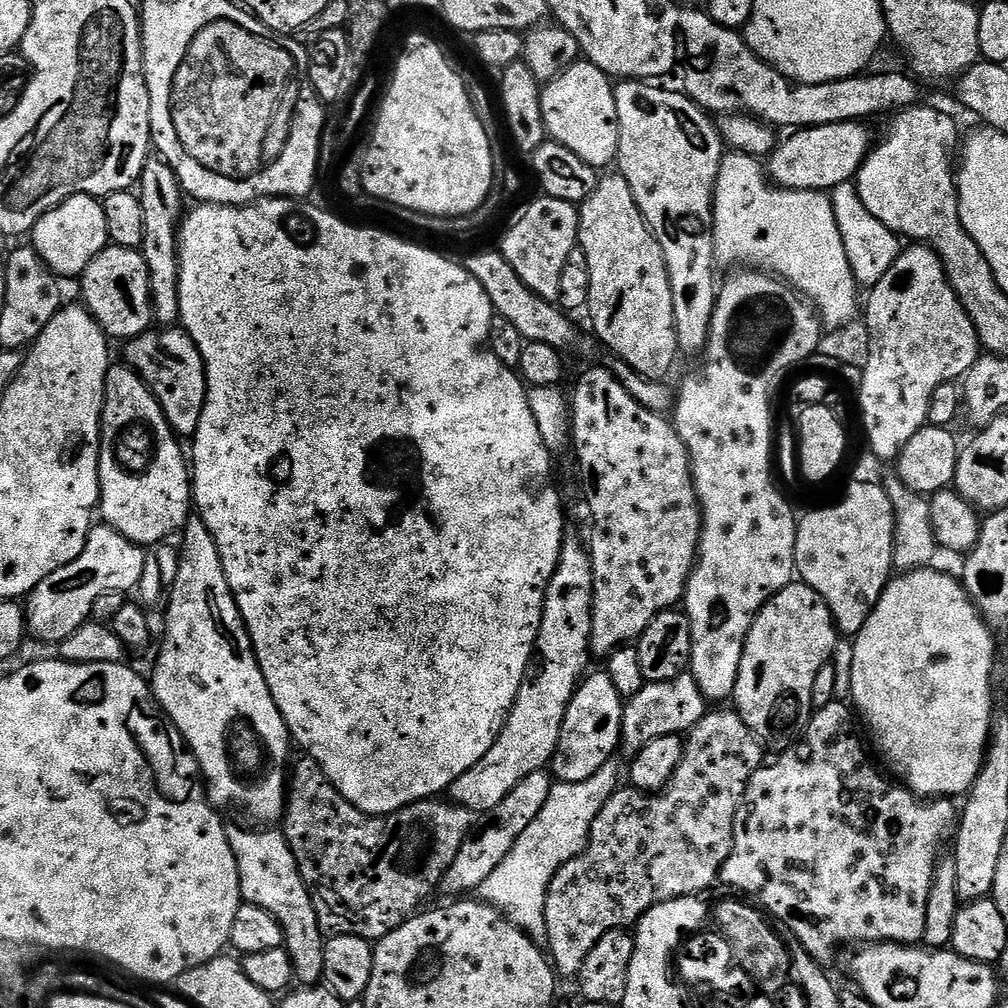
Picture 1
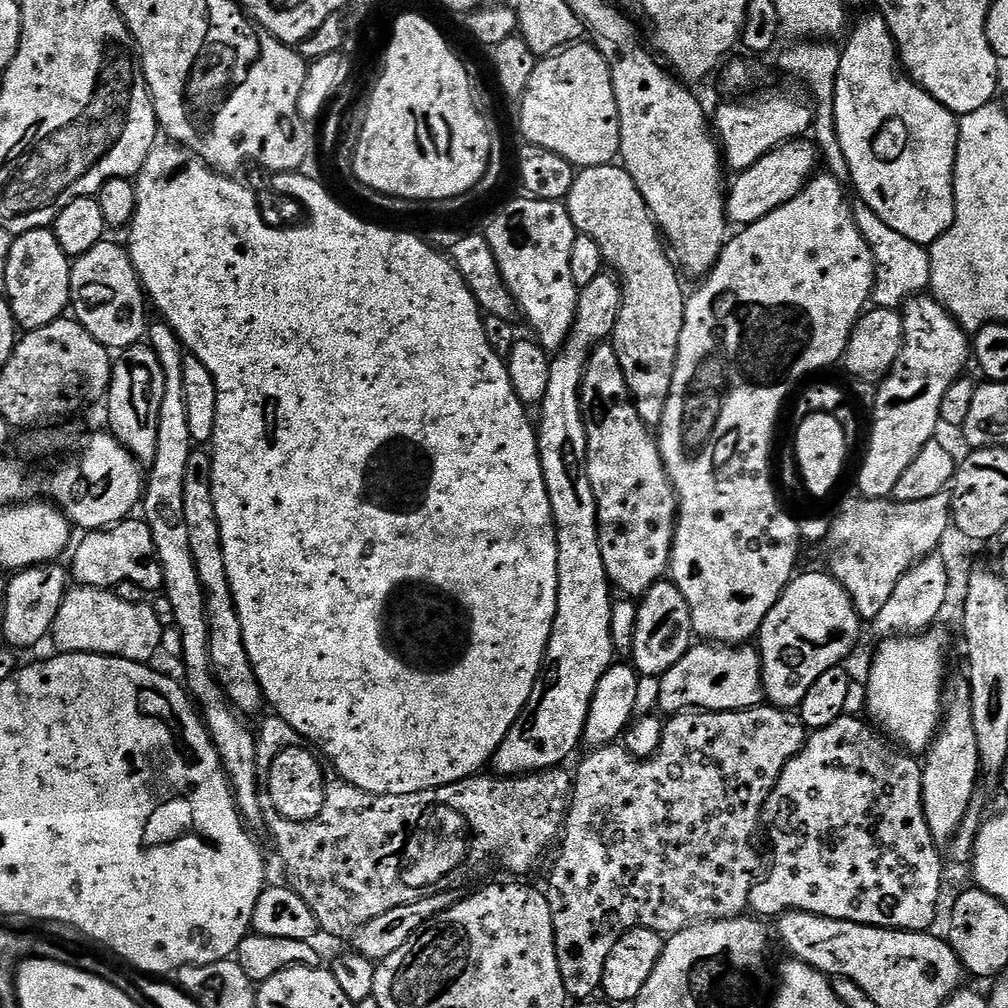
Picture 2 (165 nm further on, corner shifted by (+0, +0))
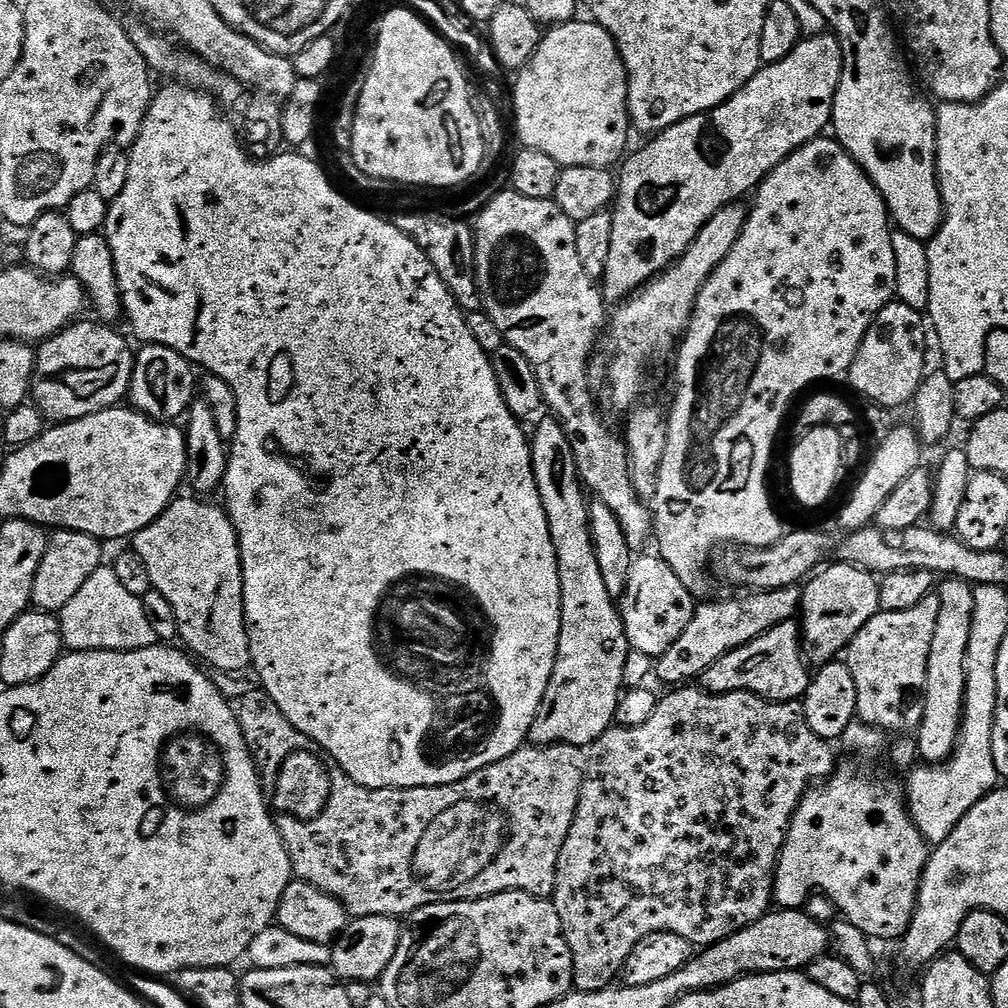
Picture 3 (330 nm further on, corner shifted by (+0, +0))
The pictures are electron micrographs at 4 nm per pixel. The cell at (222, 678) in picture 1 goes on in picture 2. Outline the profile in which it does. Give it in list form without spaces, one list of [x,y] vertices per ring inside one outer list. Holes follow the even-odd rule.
[[[194,450],[186,462],[186,526],[190,526],[190,548],[194,550],[194,564],[202,578],[204,593],[208,596],[208,627],[212,630],[212,662],[227,699],[241,713],[256,712],[262,705],[260,684],[248,661],[242,638],[242,626],[232,601],[232,587],[226,574],[226,558],[222,546],[220,522],[212,497],[212,458],[207,451]]]

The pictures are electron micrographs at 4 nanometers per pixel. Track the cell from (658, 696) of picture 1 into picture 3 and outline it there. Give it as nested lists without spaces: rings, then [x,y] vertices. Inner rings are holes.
[[[795,619],[774,626],[769,632],[763,632],[746,646],[730,650],[714,666],[710,666],[702,677],[702,688],[713,696],[727,692],[753,692],[764,700],[777,702],[796,702],[808,689],[810,679],[809,661],[802,647],[802,628]]]

